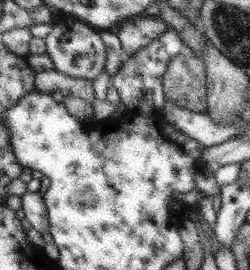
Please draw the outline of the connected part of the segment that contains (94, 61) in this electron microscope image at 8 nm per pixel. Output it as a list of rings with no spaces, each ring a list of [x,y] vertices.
[[[56,22],[49,35],[45,36],[46,52],[53,64],[53,70],[75,76],[76,78],[85,78],[94,82],[100,73],[105,70],[107,61],[106,49],[101,32],[95,27],[86,23],[74,22],[70,26],[64,26],[62,22]]]

